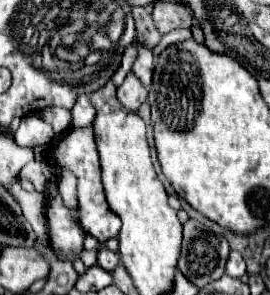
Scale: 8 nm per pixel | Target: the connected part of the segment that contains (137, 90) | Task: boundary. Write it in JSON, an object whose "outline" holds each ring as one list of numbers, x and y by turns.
{"outline":[[130,72,122,82,122,86,118,88,118,100,126,110,132,110,132,112,138,112,146,96,148,96,148,88,138,80,138,76,134,76,134,72]]}

